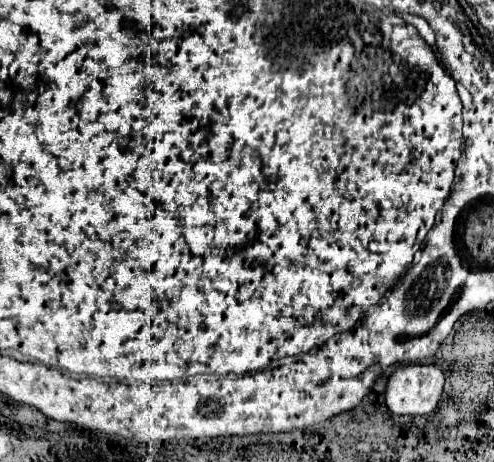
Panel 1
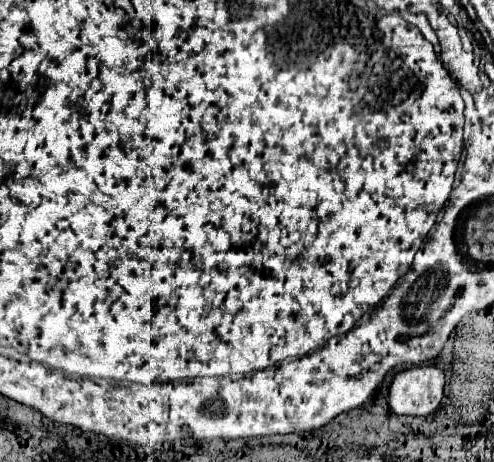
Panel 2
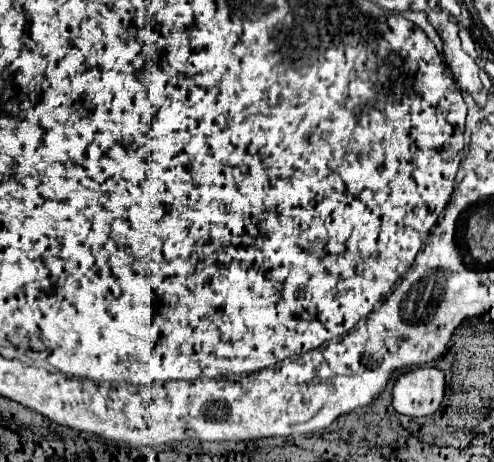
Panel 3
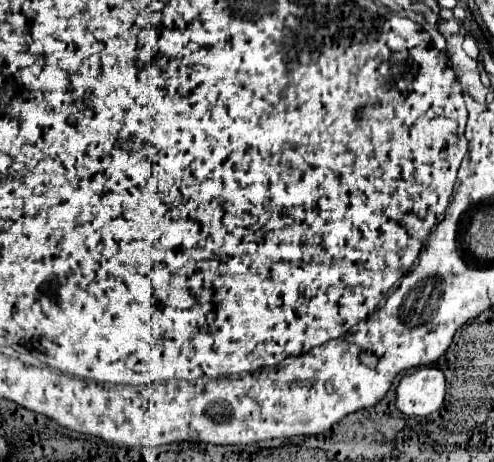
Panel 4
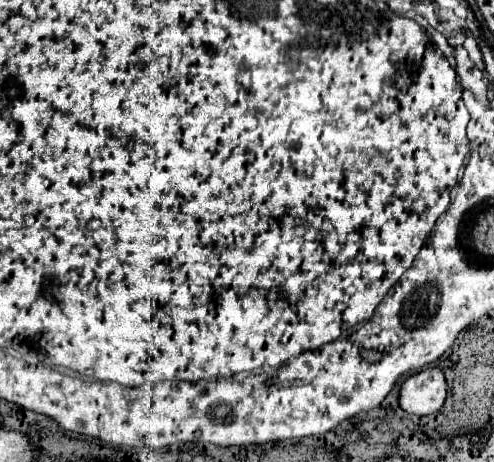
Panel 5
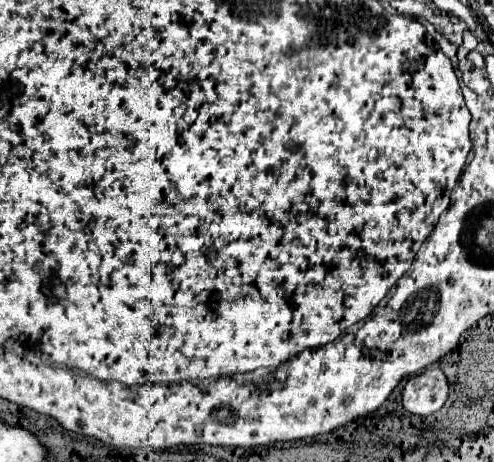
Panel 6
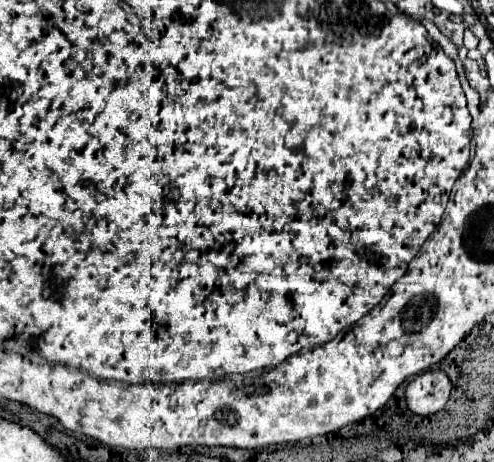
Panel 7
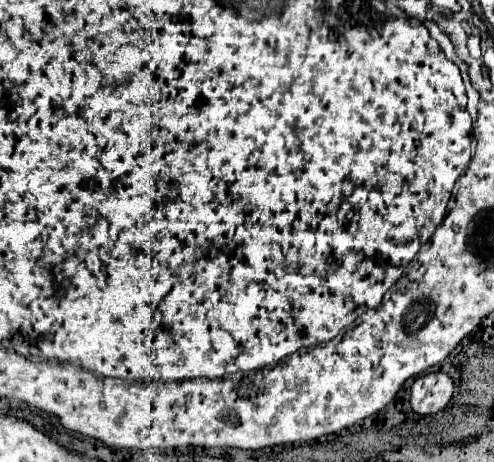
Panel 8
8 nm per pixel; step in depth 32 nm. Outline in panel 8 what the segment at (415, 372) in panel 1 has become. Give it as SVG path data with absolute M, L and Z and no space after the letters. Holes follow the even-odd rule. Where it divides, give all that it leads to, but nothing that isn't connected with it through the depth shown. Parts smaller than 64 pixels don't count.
M428 372L418 376L410 386L410 406L416 414L436 414L444 410L452 398L454 382L444 372Z

